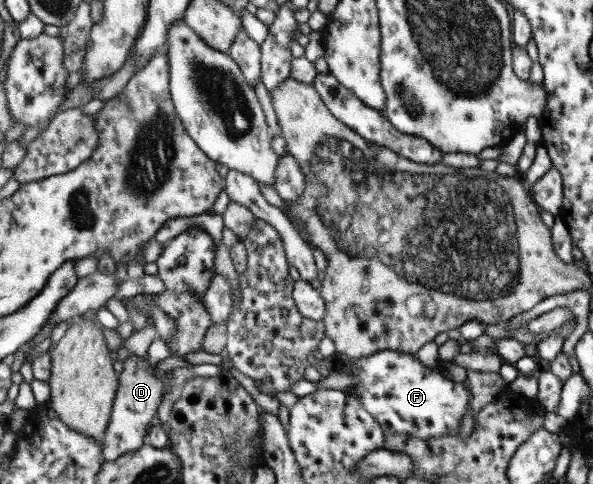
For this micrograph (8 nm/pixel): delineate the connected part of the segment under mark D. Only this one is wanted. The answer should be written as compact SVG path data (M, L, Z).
M132 354L123 362L123 368L110 427L106 431L103 441L103 456L107 461L121 459L124 455L137 452L139 448L146 445L153 418L155 418L159 406L163 404L163 396L165 396L165 392L171 392L171 388L173 388L173 384L171 384L172 370L160 374L155 371L155 365L151 365L147 357Z

